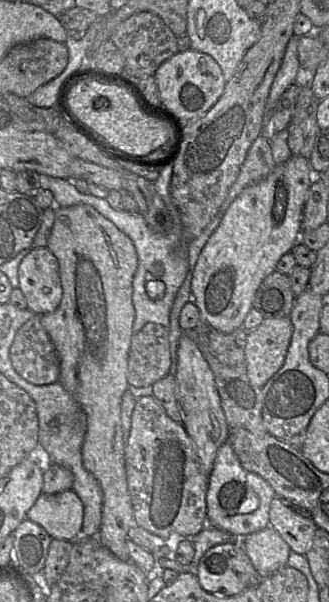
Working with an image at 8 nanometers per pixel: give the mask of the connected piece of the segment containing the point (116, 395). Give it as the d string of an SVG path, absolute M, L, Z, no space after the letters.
M78 204L69 207L51 206L55 210L55 219L50 237L47 242L48 249L56 257L59 267L59 277L62 287L62 299L53 312L41 315L41 324L48 333L52 343L55 346L60 360L60 374L58 382L76 399L87 418L87 430L82 445L82 462L84 468L90 472L99 482L103 493L102 519L97 538L99 542L108 548L117 558L122 561L129 561L129 553L127 550L128 531L134 525L134 514L131 498L127 485L127 475L125 469L125 453L124 453L124 435L121 422L121 402L124 392L128 389L127 367L129 350L132 339L132 327L135 320L136 312L133 306L133 278L138 267L138 255L133 241L125 233L119 230L116 225L100 214L93 206L88 204Z

